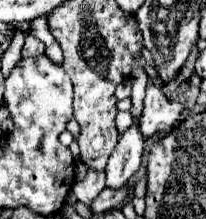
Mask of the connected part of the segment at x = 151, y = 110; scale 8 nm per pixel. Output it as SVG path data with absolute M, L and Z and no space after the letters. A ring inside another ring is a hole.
M146 47L142 49L142 55L147 61L145 71L148 76L148 90L146 90L144 112L142 112L142 134L144 134L144 138L148 138L160 130L172 128L180 120L180 116L184 112L184 104L168 100L164 94L162 94L162 98L156 100L156 84L153 81L158 76L151 65L153 58ZM156 120L160 124L156 124Z

